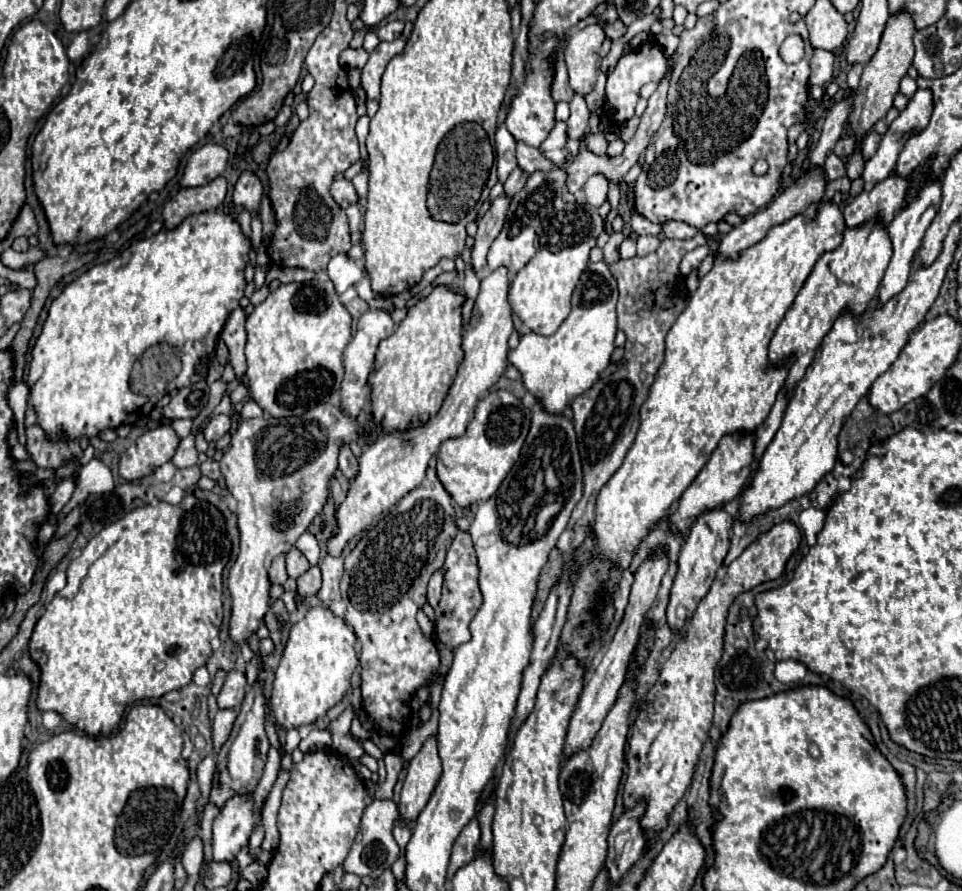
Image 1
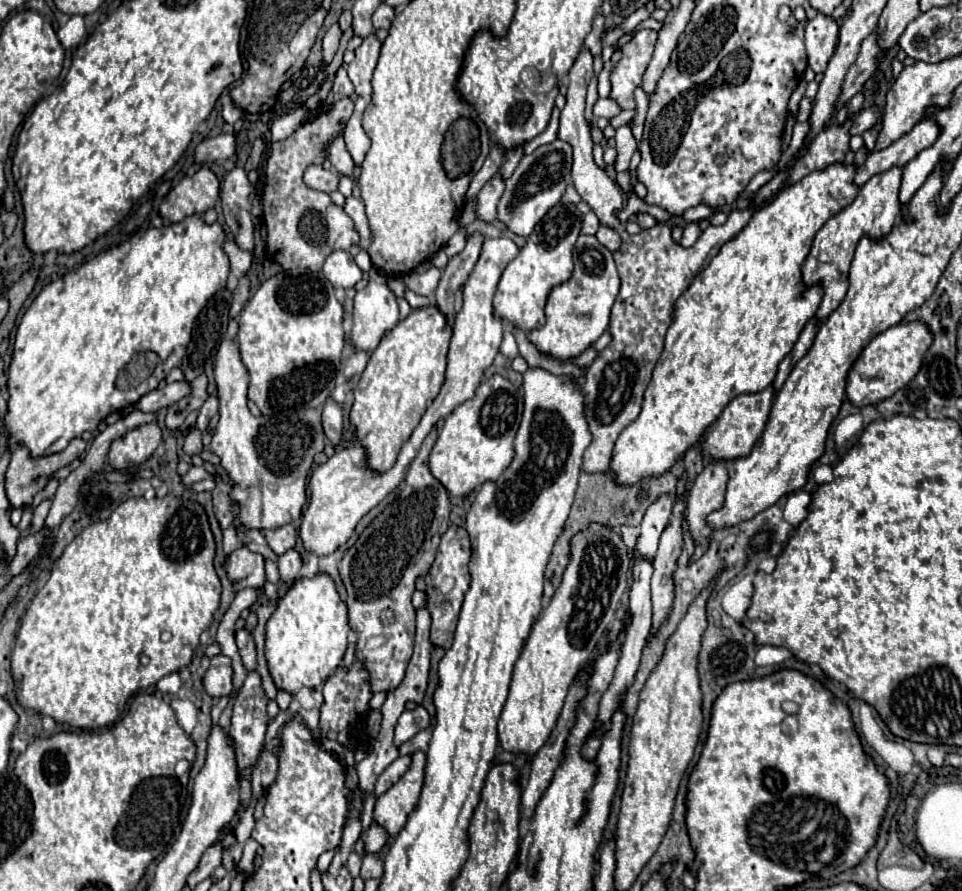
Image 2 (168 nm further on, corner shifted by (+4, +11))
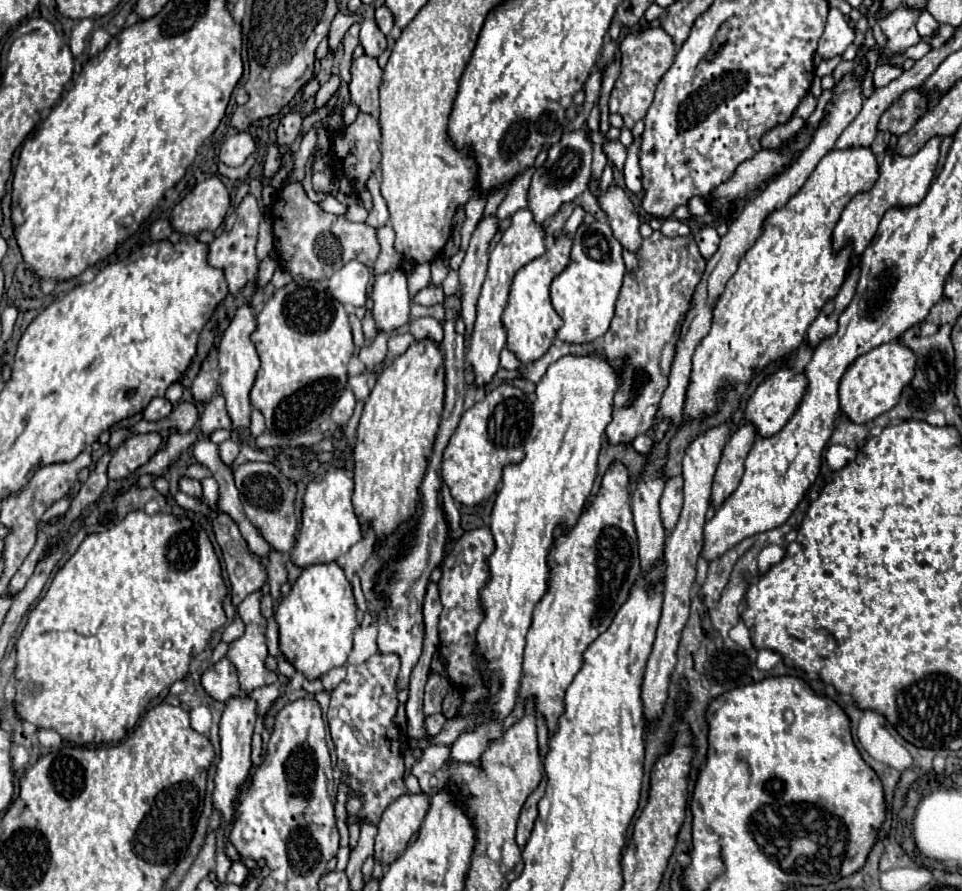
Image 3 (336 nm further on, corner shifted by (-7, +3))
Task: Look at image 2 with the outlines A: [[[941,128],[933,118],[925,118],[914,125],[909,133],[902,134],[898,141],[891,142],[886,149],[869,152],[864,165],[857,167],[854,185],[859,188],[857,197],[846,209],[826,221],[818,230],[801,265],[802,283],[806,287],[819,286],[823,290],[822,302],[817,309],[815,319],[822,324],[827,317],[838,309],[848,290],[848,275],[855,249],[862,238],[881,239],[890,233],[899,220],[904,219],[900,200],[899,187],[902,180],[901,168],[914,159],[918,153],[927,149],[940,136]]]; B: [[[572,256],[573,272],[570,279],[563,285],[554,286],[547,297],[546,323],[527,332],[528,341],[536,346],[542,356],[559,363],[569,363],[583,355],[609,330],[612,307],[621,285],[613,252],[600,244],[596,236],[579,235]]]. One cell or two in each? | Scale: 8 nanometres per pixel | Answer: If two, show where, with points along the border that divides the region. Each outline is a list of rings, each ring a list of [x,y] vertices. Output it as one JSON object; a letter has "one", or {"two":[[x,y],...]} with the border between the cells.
{"A":{"two":[[900,168],[892,166],[884,172],[874,174],[859,188]]},"B":"one"}

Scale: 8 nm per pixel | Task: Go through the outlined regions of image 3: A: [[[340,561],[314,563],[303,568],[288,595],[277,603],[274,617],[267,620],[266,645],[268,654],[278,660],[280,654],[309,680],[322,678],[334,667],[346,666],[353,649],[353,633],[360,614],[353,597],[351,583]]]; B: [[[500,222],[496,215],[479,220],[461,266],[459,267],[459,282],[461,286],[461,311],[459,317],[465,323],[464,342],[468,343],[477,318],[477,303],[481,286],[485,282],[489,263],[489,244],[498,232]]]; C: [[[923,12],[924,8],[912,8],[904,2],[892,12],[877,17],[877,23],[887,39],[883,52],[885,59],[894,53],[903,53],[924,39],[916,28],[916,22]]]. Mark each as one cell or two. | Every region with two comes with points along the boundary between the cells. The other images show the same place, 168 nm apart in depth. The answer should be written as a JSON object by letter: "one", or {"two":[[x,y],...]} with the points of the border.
{"A":{"two":[[274,617],[278,626],[278,649],[280,653]]},"B":"one","C":"one"}

